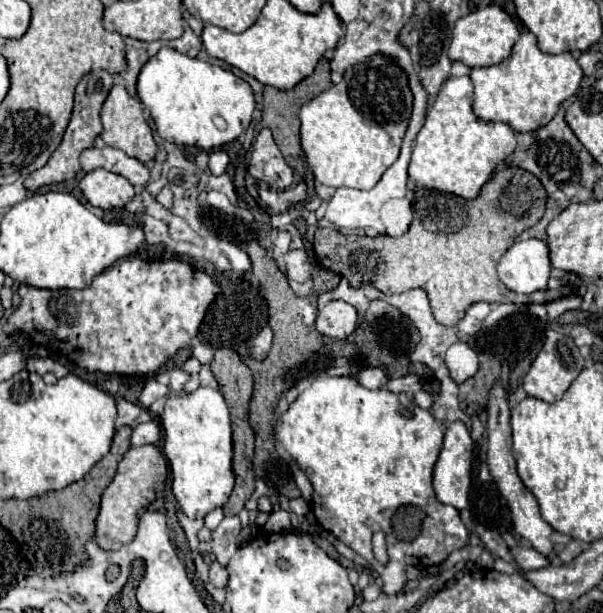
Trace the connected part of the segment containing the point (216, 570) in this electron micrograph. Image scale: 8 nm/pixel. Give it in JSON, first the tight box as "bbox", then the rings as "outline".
{"bbox":[209,562,227,588],"outline":[[[213,562],[209,566],[209,580],[211,580],[213,586],[225,588],[227,586],[227,570],[225,570],[225,566],[221,566],[219,562]]]}

